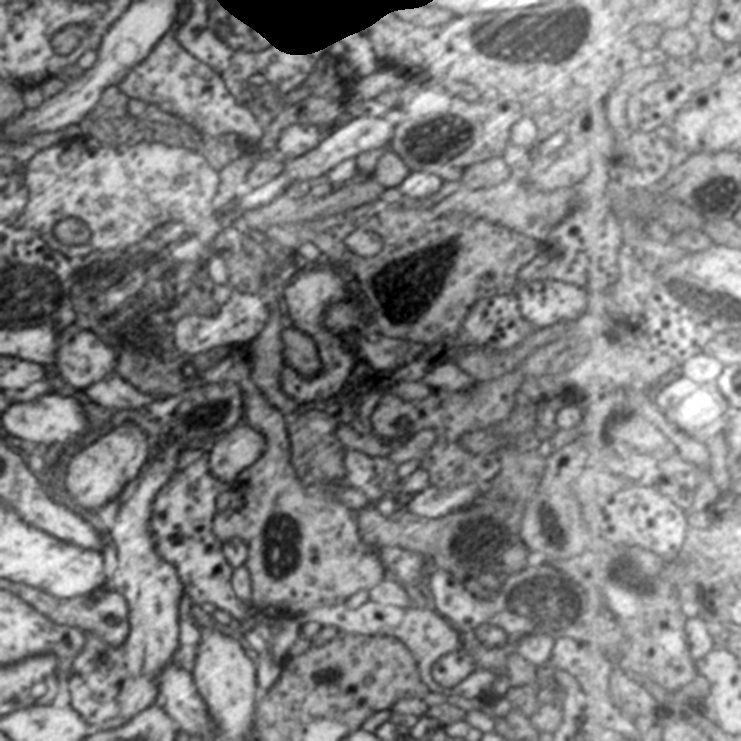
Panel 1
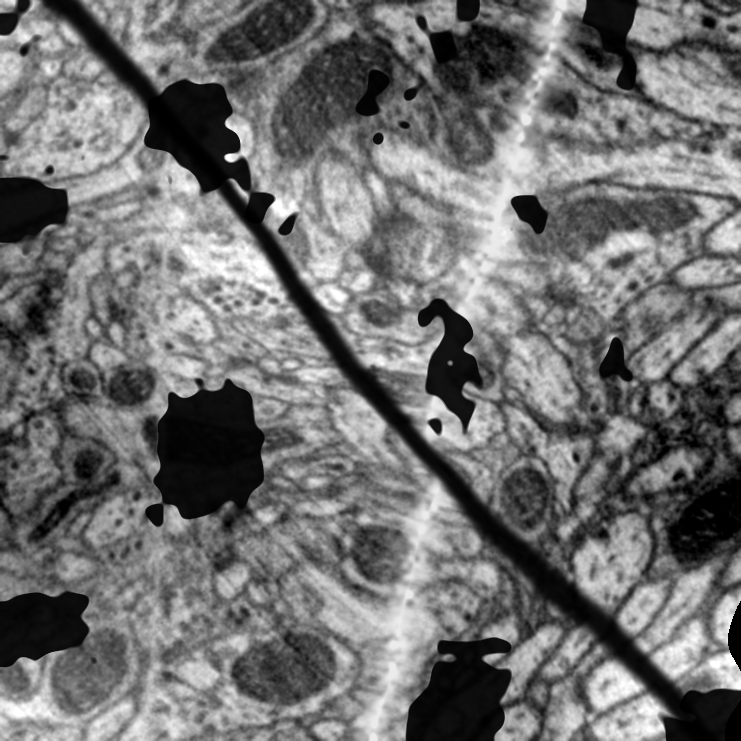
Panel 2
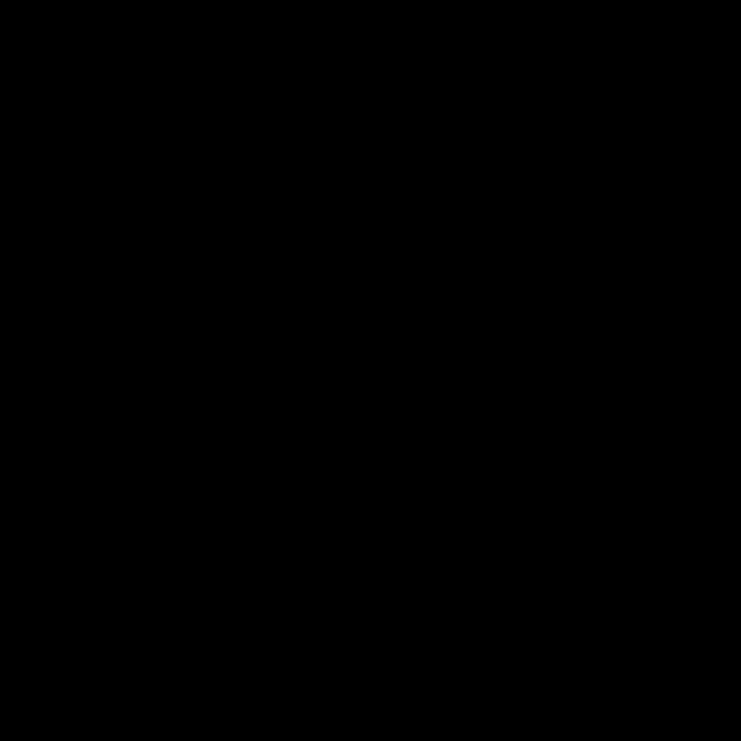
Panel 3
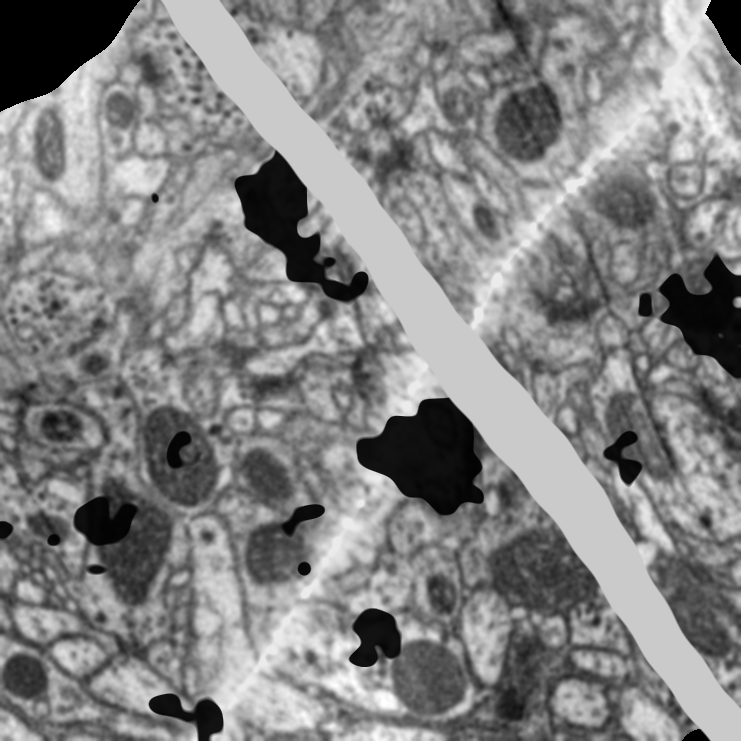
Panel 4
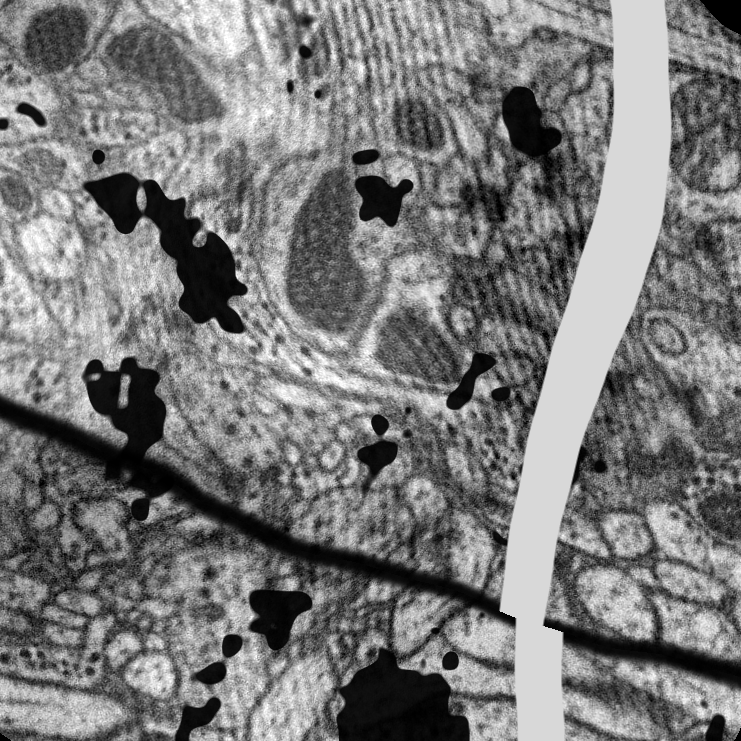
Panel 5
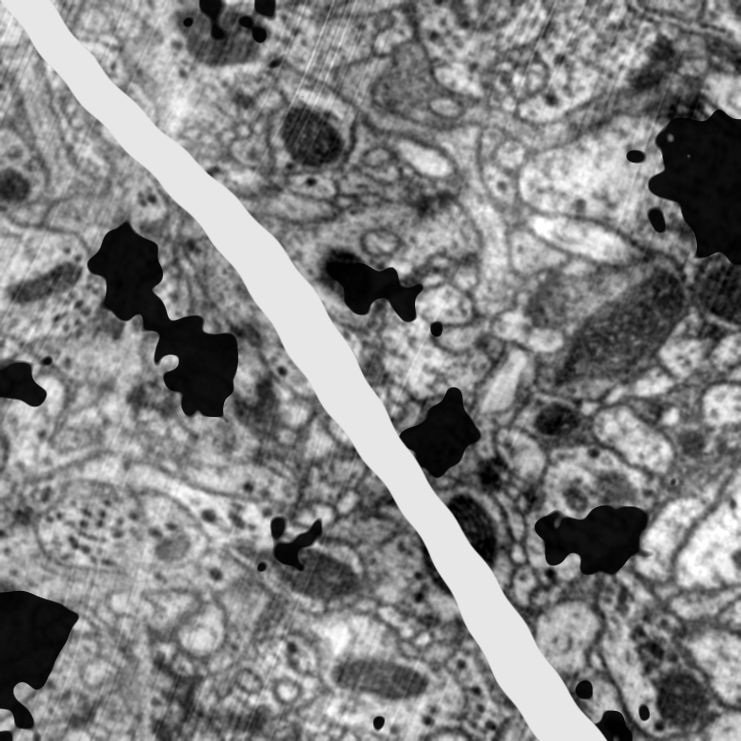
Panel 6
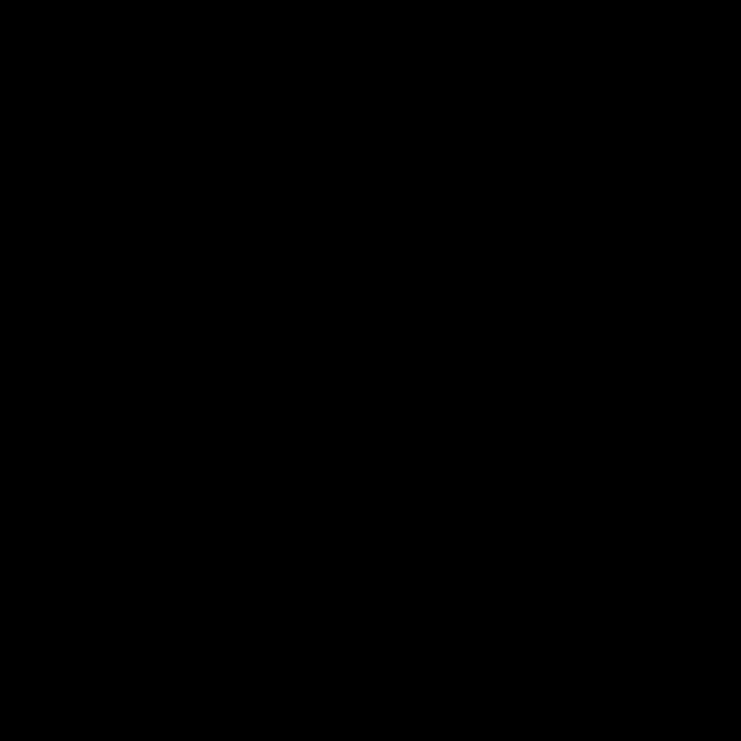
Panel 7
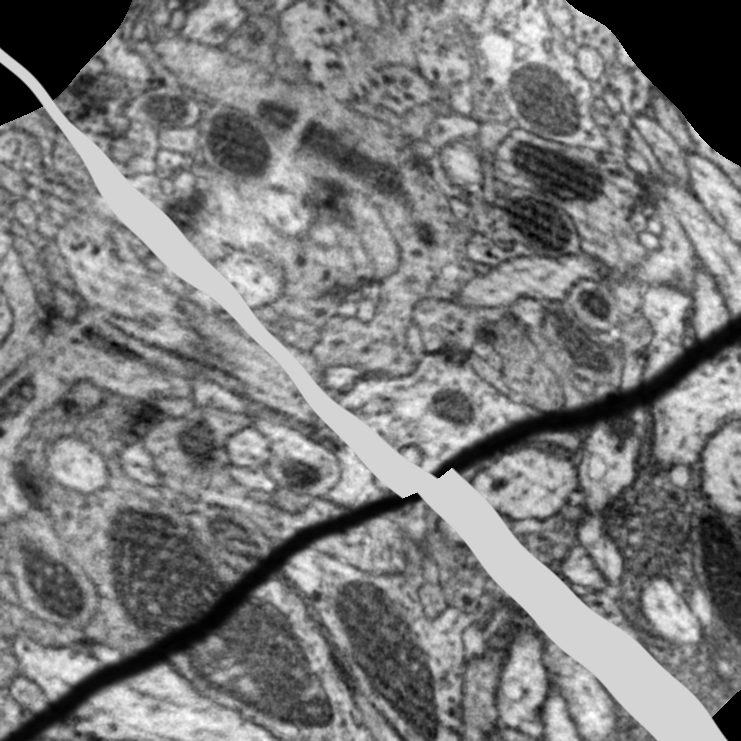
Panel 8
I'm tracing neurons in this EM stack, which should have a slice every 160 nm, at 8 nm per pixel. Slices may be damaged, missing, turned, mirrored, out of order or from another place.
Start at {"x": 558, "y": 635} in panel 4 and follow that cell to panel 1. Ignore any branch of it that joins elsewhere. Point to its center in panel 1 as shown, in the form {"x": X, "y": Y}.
{"x": 114, "y": 392}

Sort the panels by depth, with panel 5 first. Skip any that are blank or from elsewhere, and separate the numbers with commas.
5, 1, 6, 4, 8, 2

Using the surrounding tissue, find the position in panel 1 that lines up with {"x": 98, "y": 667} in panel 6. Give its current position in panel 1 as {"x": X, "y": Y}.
{"x": 645, "y": 668}

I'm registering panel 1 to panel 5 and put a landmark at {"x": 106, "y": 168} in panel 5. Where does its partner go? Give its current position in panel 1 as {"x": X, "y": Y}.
{"x": 681, "y": 311}

